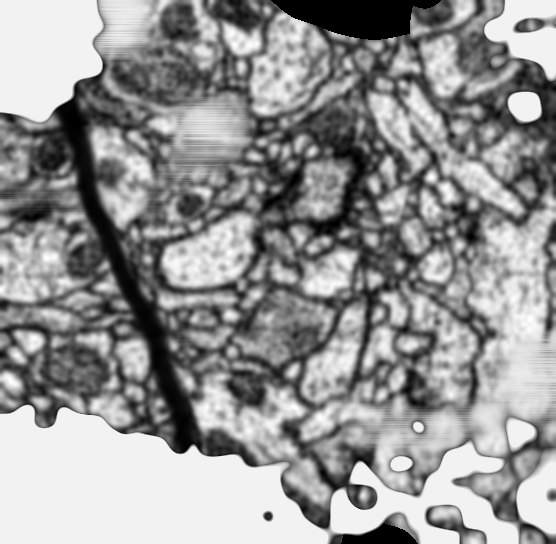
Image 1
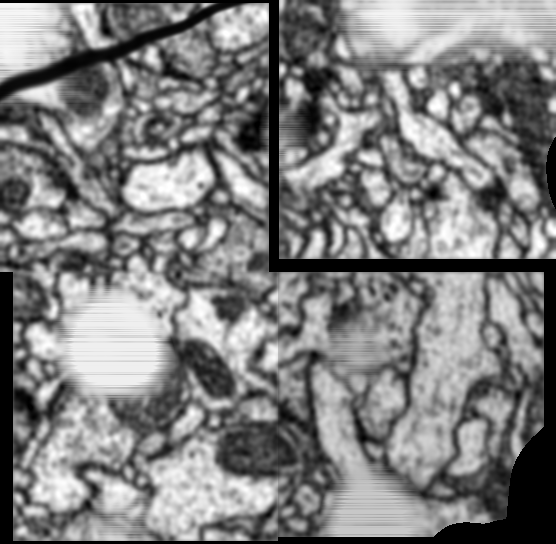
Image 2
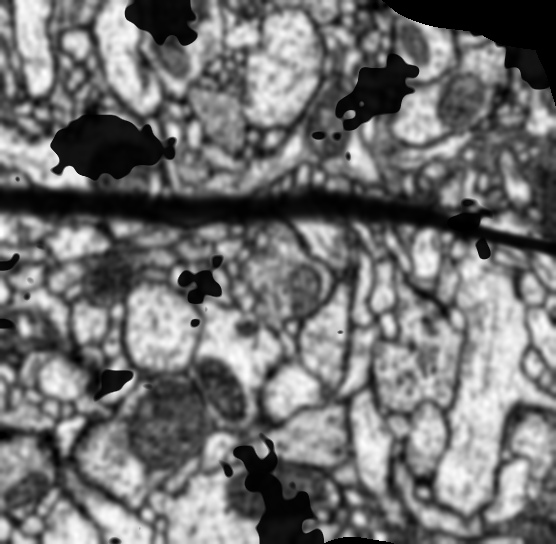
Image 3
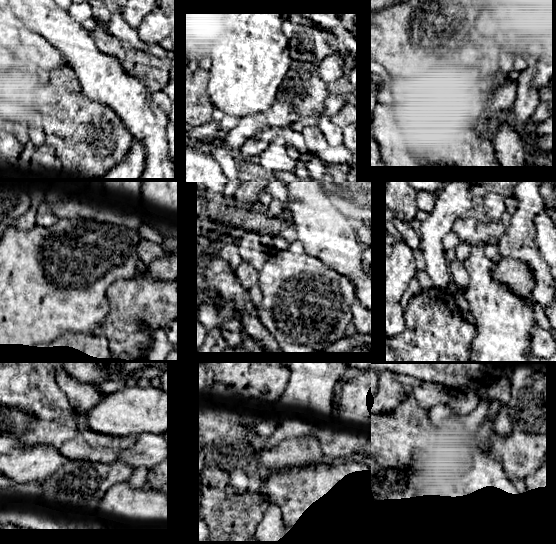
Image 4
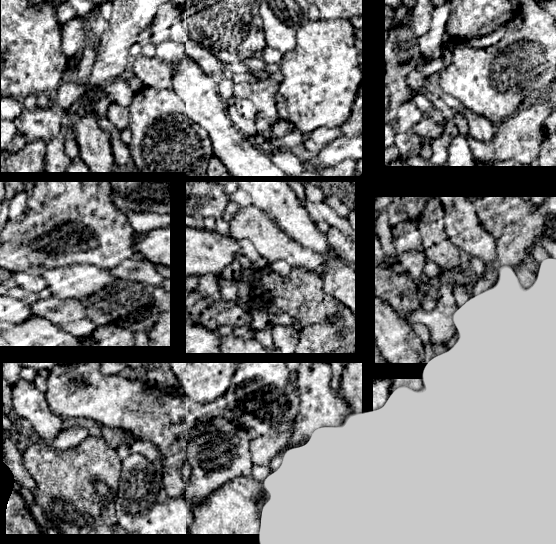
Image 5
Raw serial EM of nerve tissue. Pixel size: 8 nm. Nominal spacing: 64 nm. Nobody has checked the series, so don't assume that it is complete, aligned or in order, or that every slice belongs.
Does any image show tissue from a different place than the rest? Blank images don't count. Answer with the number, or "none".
none

